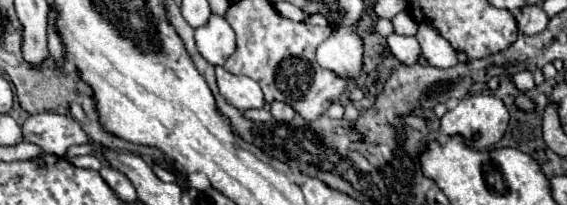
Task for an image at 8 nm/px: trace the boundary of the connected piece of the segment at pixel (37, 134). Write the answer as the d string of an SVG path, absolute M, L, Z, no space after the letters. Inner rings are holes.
M38 113L30 115L22 125L24 143L38 145L44 153L62 157L72 145L88 143L82 127L68 115L58 113Z

